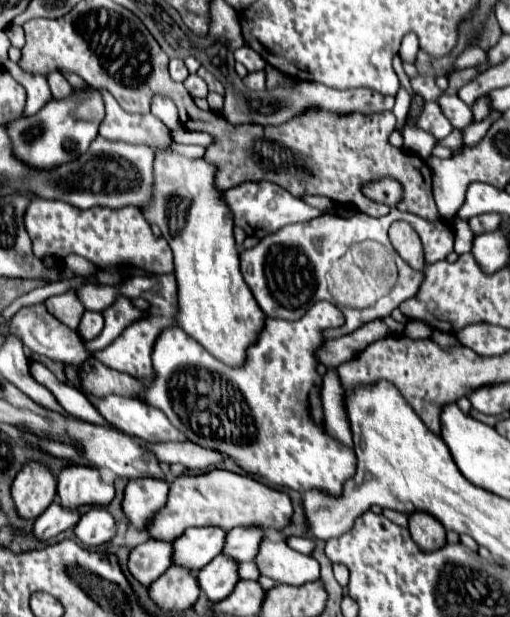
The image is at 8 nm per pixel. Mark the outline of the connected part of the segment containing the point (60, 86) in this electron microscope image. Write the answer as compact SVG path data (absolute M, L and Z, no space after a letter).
M52 72L48 76L48 84L52 88L52 94L54 98L66 98L70 92L72 92L72 86L68 84L68 80L60 74L60 72Z

